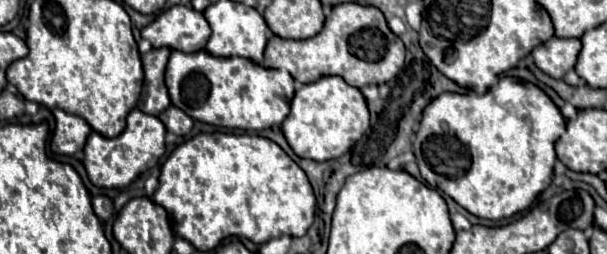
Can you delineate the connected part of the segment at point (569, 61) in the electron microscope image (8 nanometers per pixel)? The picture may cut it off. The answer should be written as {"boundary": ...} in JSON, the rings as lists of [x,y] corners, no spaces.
{"boundary":[[[552,37],[544,45],[536,47],[532,51],[532,57],[534,57],[536,67],[542,69],[546,75],[550,75],[554,79],[562,79],[566,75],[566,71],[570,71],[574,67],[580,49],[582,49],[580,39]]]}

